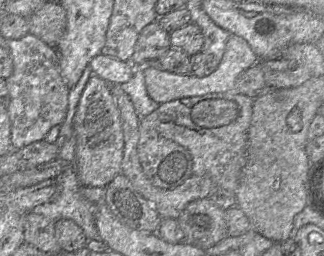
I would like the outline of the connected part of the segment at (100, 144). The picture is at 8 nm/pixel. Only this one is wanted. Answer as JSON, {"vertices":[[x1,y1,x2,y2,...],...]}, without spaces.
{"vertices":[[92,75,85,85,73,118,73,128,76,137,74,167,80,185,106,187,121,173,124,136,111,85,96,75]]}

